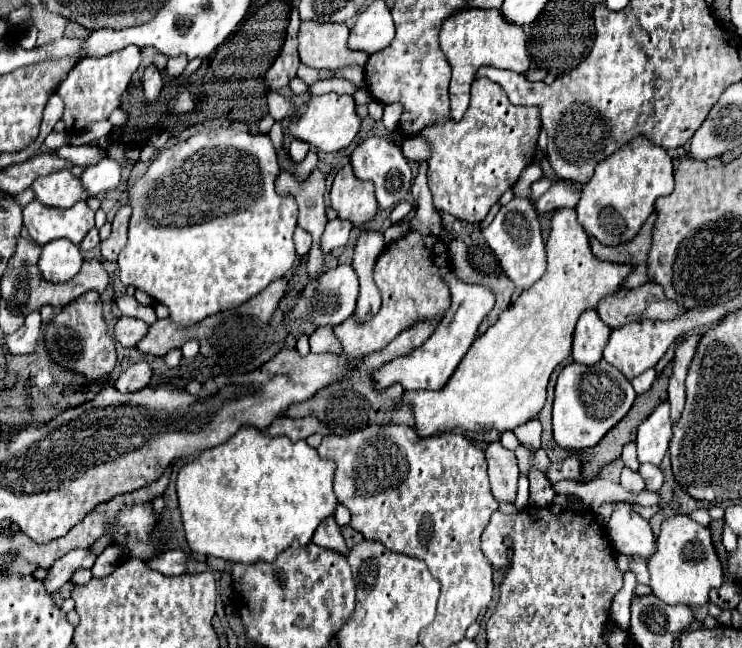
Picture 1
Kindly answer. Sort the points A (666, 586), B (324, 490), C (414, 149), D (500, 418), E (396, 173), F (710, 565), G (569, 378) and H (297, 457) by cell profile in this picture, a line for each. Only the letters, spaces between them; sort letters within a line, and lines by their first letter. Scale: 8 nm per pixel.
A F
B H
C
D
E
G

